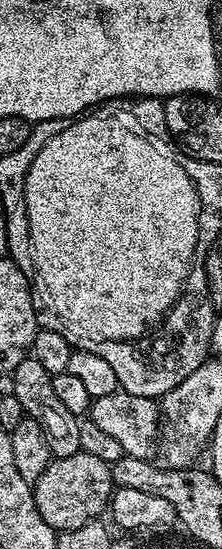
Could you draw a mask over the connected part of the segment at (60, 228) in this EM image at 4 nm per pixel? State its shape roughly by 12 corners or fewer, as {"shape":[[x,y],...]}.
{"shape":[[120,105],[26,175],[35,296],[128,337],[179,300],[198,191]]}

